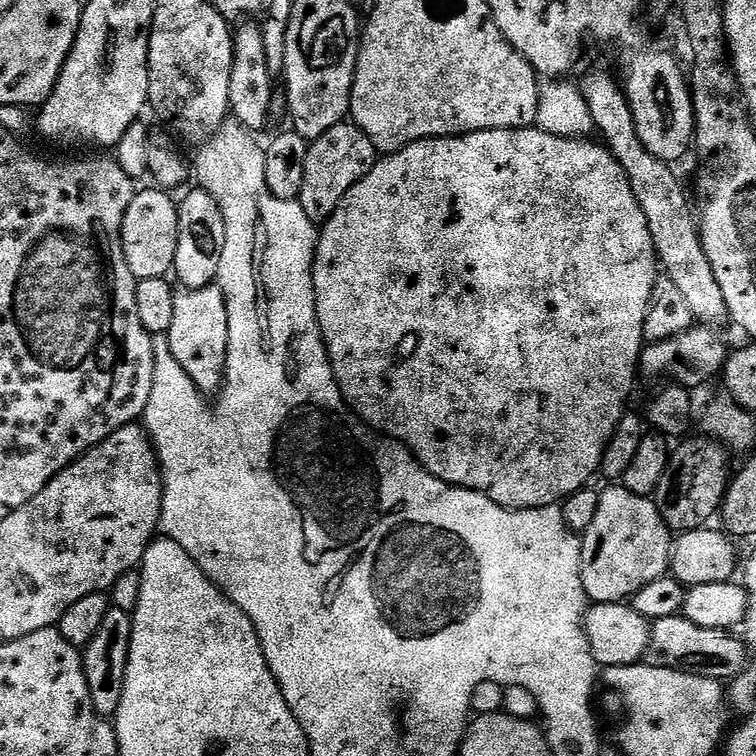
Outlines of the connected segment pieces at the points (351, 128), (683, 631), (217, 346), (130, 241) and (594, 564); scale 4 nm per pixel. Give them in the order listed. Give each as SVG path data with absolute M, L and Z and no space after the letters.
M345 122L334 126L330 130L326 130L326 134L322 134L322 138L311 141L306 154L306 175L302 178L299 199L302 210L306 210L306 218L313 220L317 226L323 225L324 221L332 217L334 210L338 210L342 198L346 198L348 191L358 182L362 182L362 178L366 178L366 174L370 174L377 159L378 153L374 142L370 142L370 138L366 138L364 131L355 122Z
M683 614L651 621L652 637L648 647L651 663L660 668L678 668L681 672L692 672L711 680L731 682L749 667L749 645L735 631L727 628L694 626Z
M218 286L177 291L174 318L166 333L168 352L176 359L183 375L205 394L219 393L228 365L228 299Z
M151 186L137 191L130 202L122 222L122 246L126 254L126 266L137 280L165 278L173 271L178 250L178 204L167 191Z
M608 486L608 489L603 489L600 492L598 514L594 514L594 522L590 522L590 526L582 534L582 586L586 586L589 601L592 604L619 604L627 601L634 594L638 594L638 590L642 590L642 586L650 586L650 582L654 582L654 578L662 578L669 571L672 563L673 543L674 533L672 529L666 526L662 514L657 510L655 499L634 494L629 488L623 486Z

